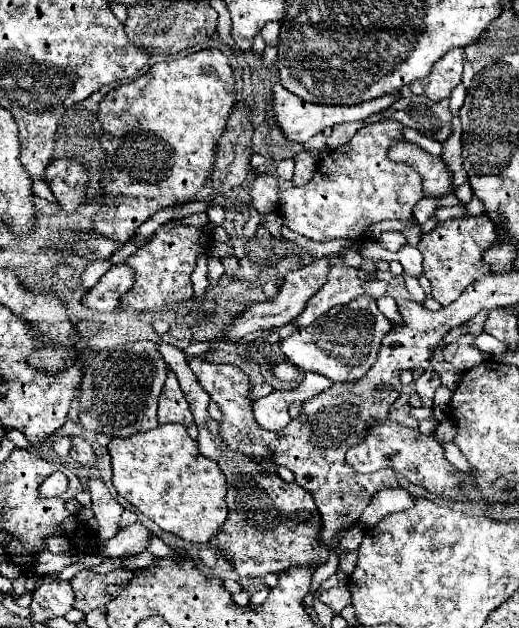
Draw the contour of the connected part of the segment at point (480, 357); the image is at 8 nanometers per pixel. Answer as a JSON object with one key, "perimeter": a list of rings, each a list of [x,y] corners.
{"perimeter":[[[463,334],[455,342],[451,342],[443,348],[443,358],[447,362],[451,362],[457,370],[465,372],[467,368],[475,368],[481,362],[485,362],[489,358],[489,354],[481,352],[475,346],[475,336],[473,334]]]}

